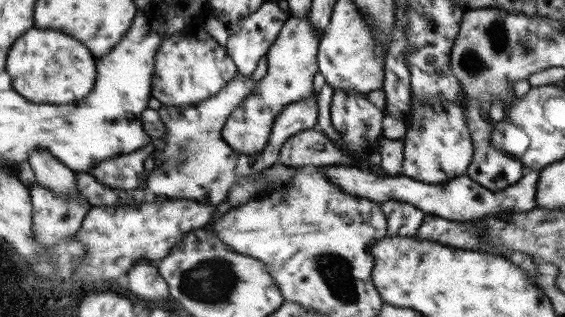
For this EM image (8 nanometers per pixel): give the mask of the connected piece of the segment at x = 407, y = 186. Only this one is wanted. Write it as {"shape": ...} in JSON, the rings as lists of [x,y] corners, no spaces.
{"shape":[[[330,165],[320,166],[321,173],[333,185],[349,195],[362,197],[375,203],[395,200],[407,203],[420,209],[425,214],[441,216],[451,222],[471,222],[483,218],[487,214],[495,215],[505,212],[526,212],[536,208],[535,192],[538,180],[538,171],[525,169],[521,179],[505,189],[492,192],[481,187],[465,173],[441,184],[427,184],[415,181],[403,175],[377,177],[361,165]]]}

